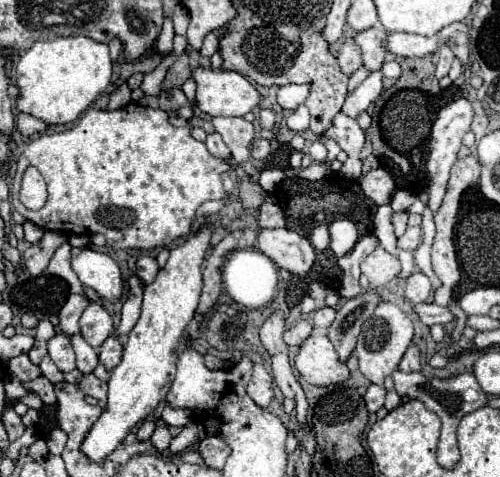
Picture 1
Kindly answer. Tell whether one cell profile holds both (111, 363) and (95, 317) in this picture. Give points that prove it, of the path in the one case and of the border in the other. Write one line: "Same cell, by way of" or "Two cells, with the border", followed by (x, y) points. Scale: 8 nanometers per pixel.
Two cells, with the border (96, 348), (100, 347), (104, 343), (104, 340), (108, 338), (108, 336), (113, 335)

